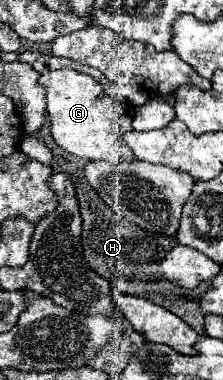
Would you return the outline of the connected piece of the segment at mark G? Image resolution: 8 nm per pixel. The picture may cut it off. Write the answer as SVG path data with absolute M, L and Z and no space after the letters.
M57 69L43 73L39 77L39 83L47 91L51 135L59 147L87 161L135 161L131 147L123 139L123 135L131 131L133 117L121 103L105 95L93 77L73 69Z

